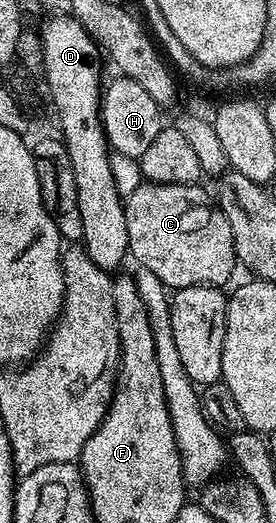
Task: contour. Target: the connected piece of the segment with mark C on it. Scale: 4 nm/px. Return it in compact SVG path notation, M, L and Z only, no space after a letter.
M143 184L135 189L134 194L126 198L126 232L128 233L128 253L141 266L145 266L158 276L168 288L181 290L187 286L223 287L224 281L238 266L236 250L232 246L232 233L226 216L215 201L208 199L203 185L158 186Z

